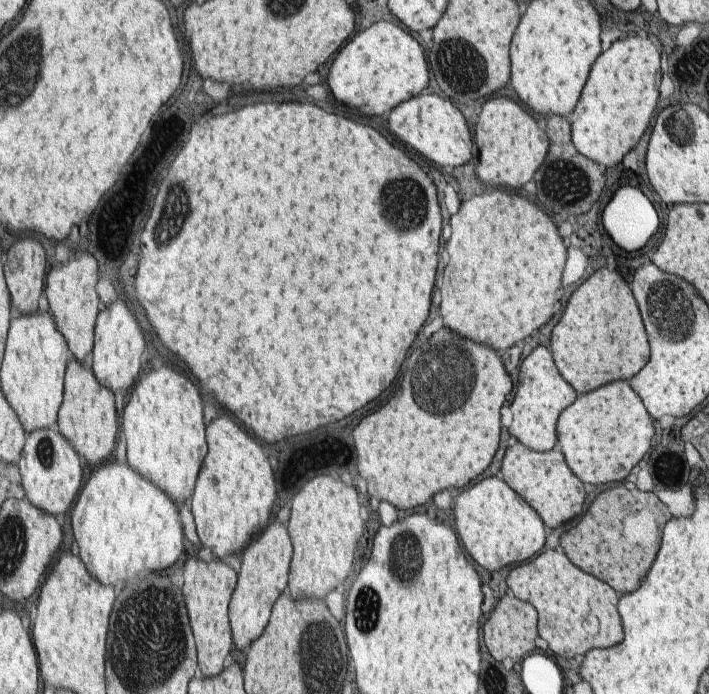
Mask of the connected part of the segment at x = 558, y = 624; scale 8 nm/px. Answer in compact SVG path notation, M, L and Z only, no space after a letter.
M561 549L542 552L528 564L514 568L506 582L509 592L537 607L538 614L541 615L542 638L548 643L548 648L562 658L570 658L573 661L576 655L584 656L590 650L605 649L625 640L624 624L620 624L620 616L616 610L618 596L614 588L602 579L583 571Z

